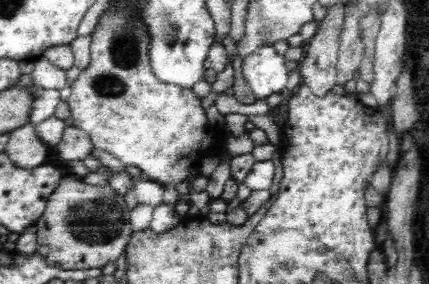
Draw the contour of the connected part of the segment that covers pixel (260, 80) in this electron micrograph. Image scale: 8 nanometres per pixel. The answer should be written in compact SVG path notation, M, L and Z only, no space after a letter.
M273 45L258 46L244 57L242 75L257 99L266 99L286 88L286 59L274 50Z

